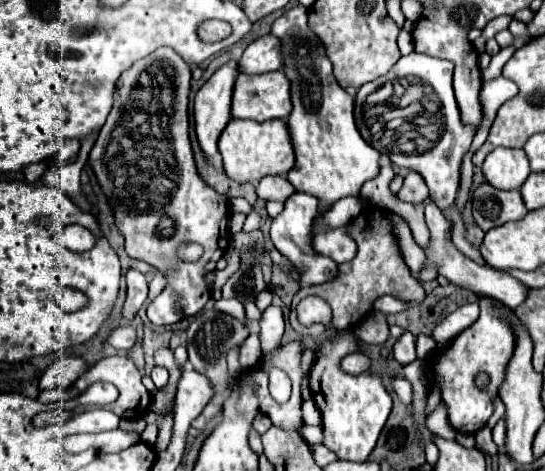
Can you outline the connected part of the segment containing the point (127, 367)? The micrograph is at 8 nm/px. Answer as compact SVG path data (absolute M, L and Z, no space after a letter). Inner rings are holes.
M105 357L97 361L77 383L79 391L85 391L85 383L107 381L119 389L119 399L109 405L109 411L125 419L143 417L149 411L151 395L141 383L141 373L129 357Z

